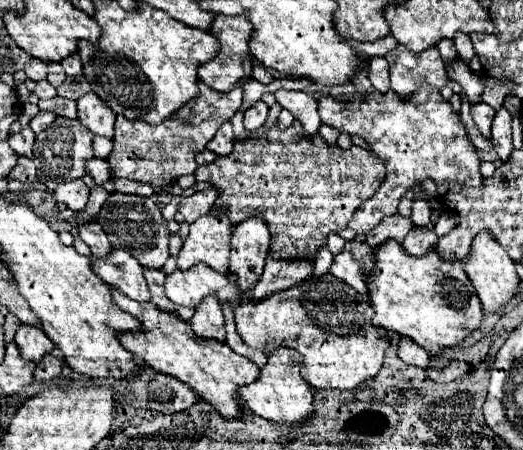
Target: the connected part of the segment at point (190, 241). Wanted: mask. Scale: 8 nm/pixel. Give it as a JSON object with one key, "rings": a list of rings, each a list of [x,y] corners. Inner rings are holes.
{"rings":[[[211,212],[199,216],[189,230],[187,240],[181,246],[177,266],[187,270],[197,262],[211,266],[225,274],[229,270],[229,240],[233,228],[223,216],[211,216]]]}

